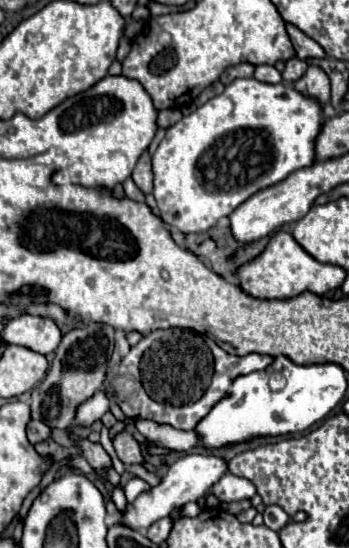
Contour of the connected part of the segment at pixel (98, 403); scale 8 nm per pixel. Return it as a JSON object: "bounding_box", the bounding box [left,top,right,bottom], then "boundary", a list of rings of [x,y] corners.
{"bounding_box":[77,389,109,427],"boundary":[[[101,389],[101,391],[97,391],[91,399],[87,399],[85,403],[81,403],[81,407],[77,409],[77,423],[89,427],[89,425],[95,423],[97,419],[101,419],[107,411],[109,411],[109,397],[107,397],[107,393]]]}

